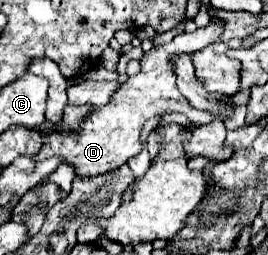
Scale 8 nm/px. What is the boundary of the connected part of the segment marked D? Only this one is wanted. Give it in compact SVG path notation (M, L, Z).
M217 19L215 23L209 23L193 33L179 33L171 43L153 47L151 51L147 51L141 59L141 71L137 75L129 77L105 107L93 109L93 113L81 123L81 127L79 127L81 133L77 139L73 139L71 133L47 135L35 161L43 161L53 155L61 155L63 163L75 165L79 177L95 177L99 173L119 169L121 165L125 165L127 159L141 153L141 131L149 119L161 117L165 113L182 113L198 125L207 125L216 119L217 117L213 114L192 107L189 101L179 93L179 89L175 85L177 75L175 75L173 59L183 53L193 55L195 51L203 49L205 45L217 41L217 37L223 33L223 27L225 27L225 19Z

